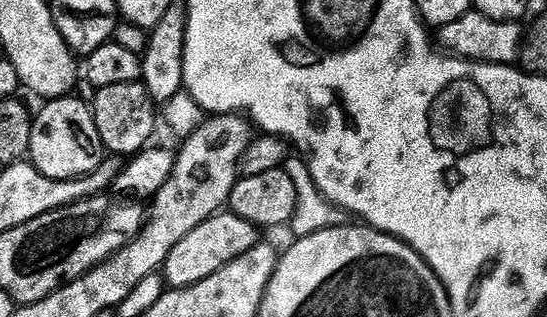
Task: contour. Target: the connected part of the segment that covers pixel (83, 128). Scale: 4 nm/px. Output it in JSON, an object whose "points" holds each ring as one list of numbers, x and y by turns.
{"points":[[75,95,56,97,48,100,31,119,29,135,30,164,41,175,58,181,73,181,77,177,87,177,95,172,101,164,103,140,99,138,97,125,91,114,90,104,78,101]]}

